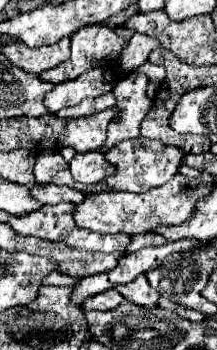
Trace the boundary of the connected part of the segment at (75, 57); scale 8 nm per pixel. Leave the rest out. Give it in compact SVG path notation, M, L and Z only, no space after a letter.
M87 25L79 29L79 33L71 36L71 55L59 67L47 69L39 75L39 79L47 83L63 83L69 79L79 77L87 69L105 67L119 59L127 41L115 35L105 25Z

